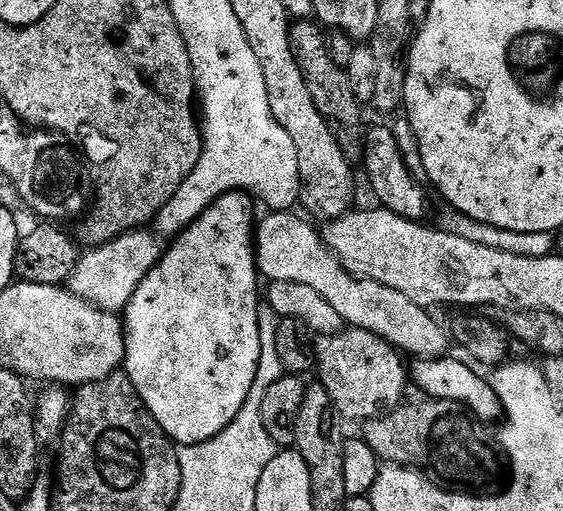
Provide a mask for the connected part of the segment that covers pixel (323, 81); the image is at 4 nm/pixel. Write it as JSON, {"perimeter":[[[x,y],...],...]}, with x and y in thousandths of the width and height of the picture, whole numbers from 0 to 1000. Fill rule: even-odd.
{"perimeter":[[[552,35],[520,43],[515,51],[515,96],[522,104],[522,119],[529,119],[529,135],[536,135],[536,151],[544,159],[544,174],[551,174],[551,190],[558,190],[558,205],[565,205],[579,245],[586,245],[593,268],[609,284],[618,317],[638,321],[647,309],[647,217],[618,157],[620,141],[593,127],[593,117],[586,114],[577,55]]]}

